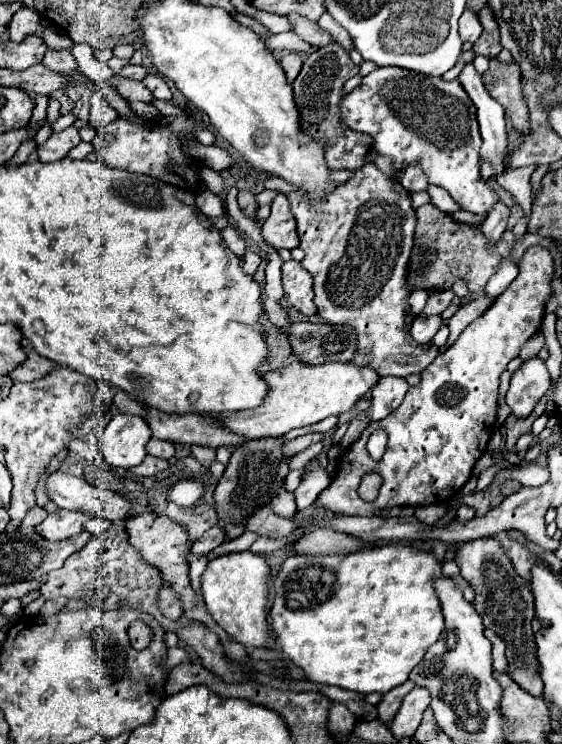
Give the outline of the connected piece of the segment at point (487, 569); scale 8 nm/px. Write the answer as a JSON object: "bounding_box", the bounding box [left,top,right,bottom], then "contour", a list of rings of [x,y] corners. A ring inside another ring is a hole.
{"bounding_box":[456,537,542,697],"contour":[[[482,537],[474,541],[460,543],[456,549],[456,563],[460,567],[460,575],[474,589],[474,609],[484,621],[484,627],[492,629],[506,643],[506,657],[510,663],[508,675],[530,695],[542,697],[542,681],[538,679],[538,663],[536,663],[536,643],[534,633],[530,629],[530,621],[534,619],[534,597],[530,593],[528,583],[514,571],[506,551],[502,551],[502,543],[494,537]]]}

